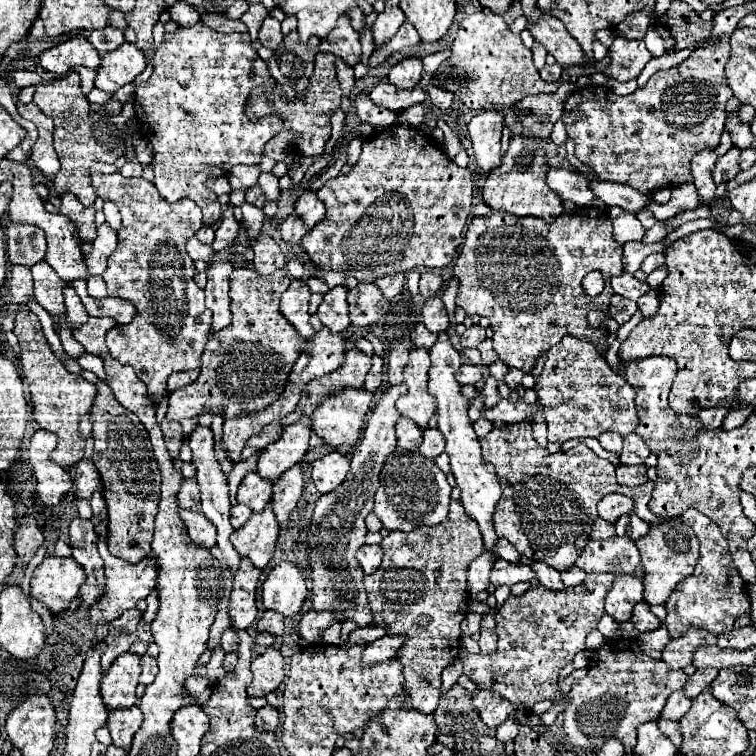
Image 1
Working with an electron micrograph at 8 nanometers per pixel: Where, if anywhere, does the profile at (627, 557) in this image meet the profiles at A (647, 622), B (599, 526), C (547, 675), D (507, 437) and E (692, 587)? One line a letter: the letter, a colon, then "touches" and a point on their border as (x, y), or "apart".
A: apart
B: touches (602, 539)
C: touches (603, 572)
D: touches (581, 550)
E: apart

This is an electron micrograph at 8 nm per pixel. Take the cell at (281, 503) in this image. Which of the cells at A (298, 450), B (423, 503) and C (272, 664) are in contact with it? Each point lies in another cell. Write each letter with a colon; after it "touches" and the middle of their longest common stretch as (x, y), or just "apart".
A: touches (284, 472)
B: apart
C: apart

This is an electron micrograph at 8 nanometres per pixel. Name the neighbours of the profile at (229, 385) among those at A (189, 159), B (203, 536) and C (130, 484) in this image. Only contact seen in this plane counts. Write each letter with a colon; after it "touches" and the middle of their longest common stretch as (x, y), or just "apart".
A: apart
B: apart
C: apart

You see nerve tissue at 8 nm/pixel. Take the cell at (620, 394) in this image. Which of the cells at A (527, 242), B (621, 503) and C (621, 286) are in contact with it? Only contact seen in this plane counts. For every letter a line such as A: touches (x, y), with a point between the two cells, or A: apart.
A: touches (578, 338)
B: apart
C: apart

